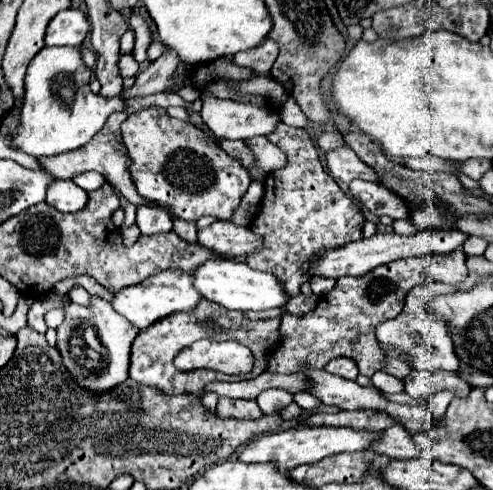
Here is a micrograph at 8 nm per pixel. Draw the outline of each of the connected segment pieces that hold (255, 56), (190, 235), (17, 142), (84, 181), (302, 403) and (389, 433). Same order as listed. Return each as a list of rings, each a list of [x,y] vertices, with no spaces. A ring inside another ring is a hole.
[[[264,40],[258,48],[238,52],[232,56],[236,66],[246,66],[252,70],[252,76],[268,76],[270,68],[278,56],[278,44],[274,40]]]
[[[172,216],[172,222],[174,222],[174,228],[172,232],[182,238],[184,242],[188,244],[196,244],[198,242],[198,236],[196,236],[196,222],[188,222],[188,220],[178,220]]]
[[[46,46],[30,62],[26,70],[26,94],[22,106],[22,120],[12,134],[14,148],[36,158],[56,156],[68,150],[82,148],[98,130],[102,130],[108,116],[124,108],[120,98],[102,98],[90,90],[92,70],[82,62],[80,48]]]
[[[84,172],[84,174],[78,174],[78,176],[74,176],[74,182],[80,186],[80,188],[84,188],[84,190],[96,190],[98,186],[102,186],[104,184],[104,178],[100,176],[100,174],[96,174],[96,172]]]
[[[298,392],[298,394],[294,394],[294,402],[302,410],[314,410],[314,408],[320,406],[320,400],[314,394],[310,394],[310,392]]]
[[[402,426],[384,430],[372,450],[390,458],[418,458],[422,454],[422,450],[414,444],[412,434]]]

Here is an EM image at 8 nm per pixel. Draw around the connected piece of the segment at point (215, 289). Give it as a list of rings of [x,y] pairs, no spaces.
[[[208,260],[194,274],[194,286],[202,292],[202,296],[210,302],[216,302],[228,310],[268,310],[268,308],[284,308],[288,302],[288,292],[282,282],[270,272],[252,270],[244,262],[232,260]]]

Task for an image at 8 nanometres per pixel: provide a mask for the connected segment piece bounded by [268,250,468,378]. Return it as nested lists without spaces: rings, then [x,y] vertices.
[[[455,250],[452,254],[446,256],[424,256],[424,258],[406,258],[406,260],[396,260],[390,264],[384,264],[384,276],[360,276],[360,278],[338,278],[336,288],[322,296],[318,306],[308,312],[308,314],[290,314],[286,312],[282,316],[282,324],[280,324],[280,334],[282,340],[276,344],[274,354],[268,360],[268,370],[270,372],[278,372],[278,374],[294,374],[294,372],[304,372],[310,368],[324,368],[326,362],[330,362],[332,358],[338,356],[346,356],[352,358],[362,376],[372,378],[374,372],[382,370],[382,350],[378,348],[378,340],[374,334],[374,328],[378,326],[378,322],[382,320],[390,320],[394,316],[398,316],[398,312],[402,312],[402,304],[406,300],[406,294],[410,292],[410,288],[422,284],[422,282],[444,282],[444,284],[460,284],[468,278],[468,270],[466,270],[466,255],[461,250]]]

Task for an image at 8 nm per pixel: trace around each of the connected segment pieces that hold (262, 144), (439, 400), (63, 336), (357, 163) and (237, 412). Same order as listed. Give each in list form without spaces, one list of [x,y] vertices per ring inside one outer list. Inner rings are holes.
[[[254,136],[254,138],[246,140],[246,144],[254,152],[254,158],[256,158],[254,168],[250,170],[252,180],[264,180],[264,176],[268,172],[272,172],[272,170],[276,172],[278,168],[286,166],[286,154],[278,146],[270,144],[266,140],[266,136],[258,136],[258,138]]]
[[[438,392],[436,396],[434,396],[434,400],[430,402],[430,412],[434,412],[434,416],[444,416],[444,412],[446,412],[446,408],[448,408],[448,404],[450,404],[450,400],[454,398],[454,394],[452,392]]]
[[[92,298],[90,308],[80,308],[78,304],[64,306],[66,318],[62,326],[58,328],[58,352],[62,356],[62,362],[66,370],[70,372],[70,378],[74,384],[82,390],[92,392],[94,396],[100,396],[102,392],[114,390],[118,384],[122,384],[128,378],[130,368],[130,346],[134,342],[134,336],[140,332],[134,328],[124,316],[118,316],[110,302],[102,298]],[[92,328],[94,338],[98,340],[98,348],[92,348],[94,344],[88,344],[84,340],[84,330]]]
[[[346,144],[342,148],[338,148],[338,150],[326,152],[326,160],[328,160],[330,174],[340,182],[350,184],[356,178],[380,182],[380,176],[370,166],[366,166]]]
[[[230,398],[218,400],[216,414],[220,418],[250,418],[250,420],[262,416],[256,400],[230,400]]]

